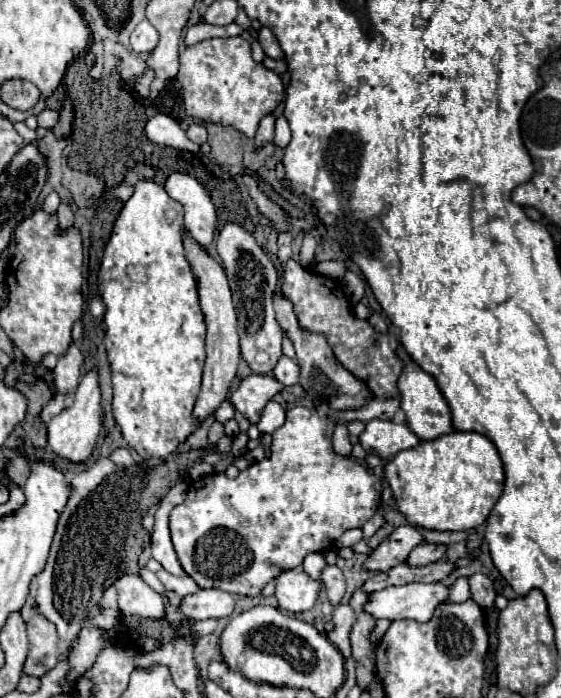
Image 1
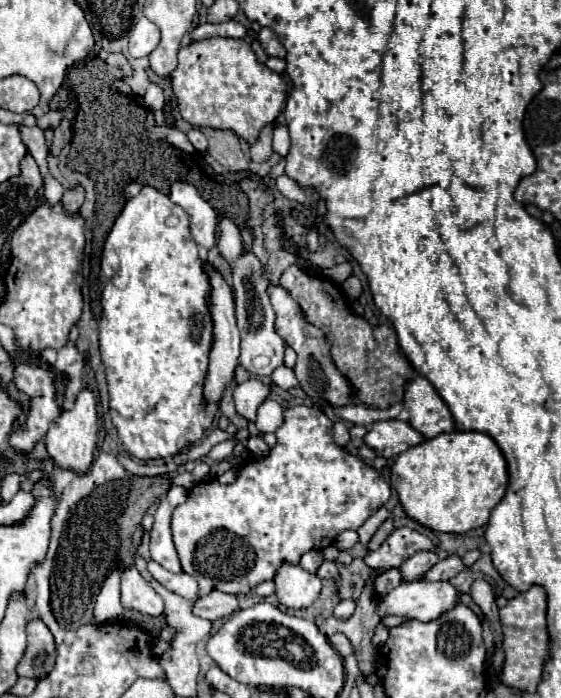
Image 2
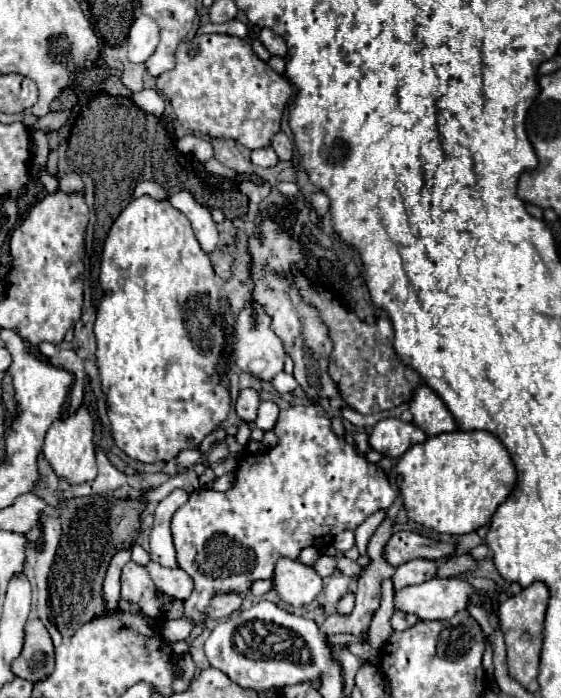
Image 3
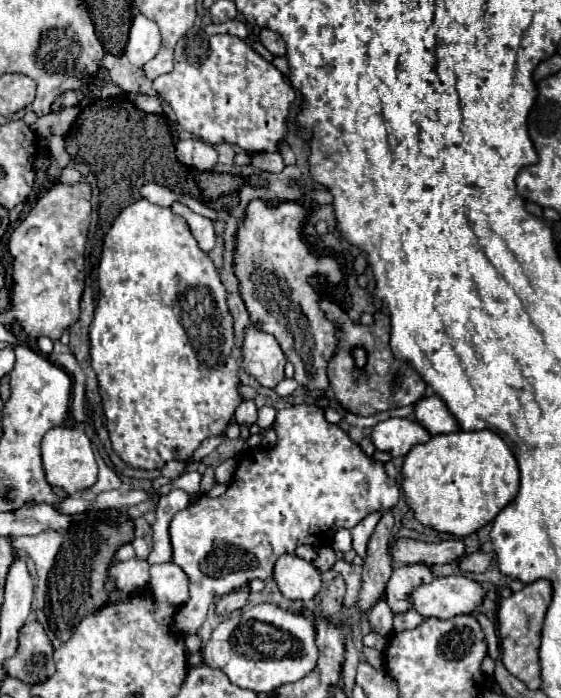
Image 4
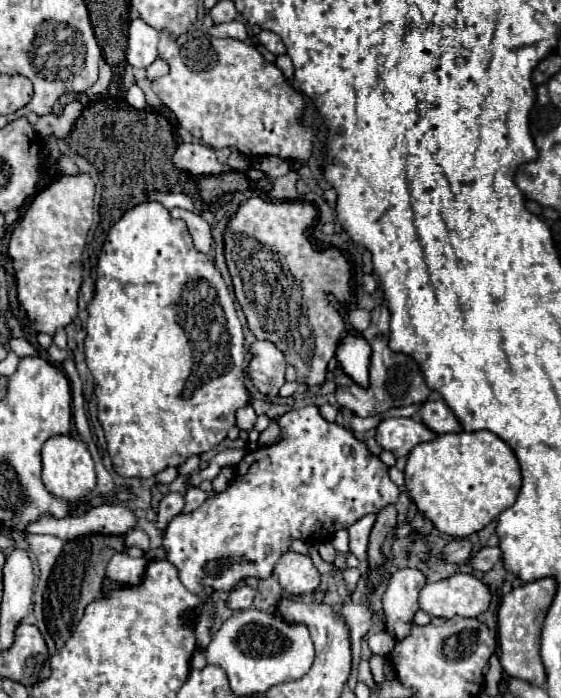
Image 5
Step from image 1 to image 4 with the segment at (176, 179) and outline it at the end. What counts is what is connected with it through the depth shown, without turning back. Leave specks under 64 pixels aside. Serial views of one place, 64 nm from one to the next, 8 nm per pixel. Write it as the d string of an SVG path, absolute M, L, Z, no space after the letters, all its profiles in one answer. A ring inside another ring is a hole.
M172 204L172 212L182 216L188 226L190 226L190 232L192 236L196 238L198 246L202 252L210 252L214 248L214 242L216 242L216 234L214 234L214 226L212 226L212 220L200 216L200 214L194 214L190 208L182 206L182 204Z

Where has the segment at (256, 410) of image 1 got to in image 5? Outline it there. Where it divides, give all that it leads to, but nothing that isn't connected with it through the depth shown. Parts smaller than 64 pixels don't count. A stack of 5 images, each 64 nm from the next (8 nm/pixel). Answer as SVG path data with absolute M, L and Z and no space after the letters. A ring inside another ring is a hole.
M244 406L244 408L240 408L240 412L236 412L238 428L254 428L254 422L256 422L256 414L254 414L252 406Z

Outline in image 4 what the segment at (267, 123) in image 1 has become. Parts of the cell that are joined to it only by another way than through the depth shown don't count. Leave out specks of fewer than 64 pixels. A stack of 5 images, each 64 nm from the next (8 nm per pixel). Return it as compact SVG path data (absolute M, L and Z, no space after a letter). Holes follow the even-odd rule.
M264 152L264 154L254 154L252 156L252 166L256 166L258 170L278 174L278 172L284 170L284 160L282 160L282 156L278 152L274 152L274 154Z

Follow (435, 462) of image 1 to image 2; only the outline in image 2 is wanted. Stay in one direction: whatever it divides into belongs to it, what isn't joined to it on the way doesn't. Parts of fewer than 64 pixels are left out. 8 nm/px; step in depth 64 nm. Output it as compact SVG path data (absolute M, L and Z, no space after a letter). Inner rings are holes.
M448 432L436 438L424 440L418 446L402 452L392 464L392 486L400 496L400 504L408 518L418 524L434 530L434 532L470 532L488 522L492 508L504 498L508 488L508 466L500 446L492 440L492 436L484 432Z

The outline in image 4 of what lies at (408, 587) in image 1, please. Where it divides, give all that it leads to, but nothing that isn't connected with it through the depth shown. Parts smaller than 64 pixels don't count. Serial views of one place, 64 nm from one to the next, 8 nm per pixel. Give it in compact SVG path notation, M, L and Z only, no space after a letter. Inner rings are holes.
M464 574L434 578L412 594L414 610L424 618L448 620L456 614L472 614L484 602L484 588Z

